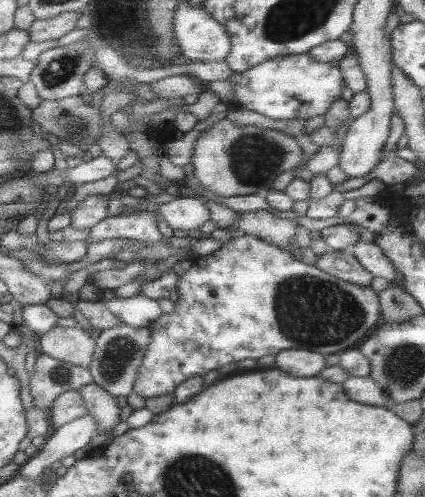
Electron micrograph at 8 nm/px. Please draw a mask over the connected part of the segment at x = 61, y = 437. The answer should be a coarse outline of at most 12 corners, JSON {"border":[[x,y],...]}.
{"border":[[89,413],[61,425],[16,474],[41,477],[98,431]]}

